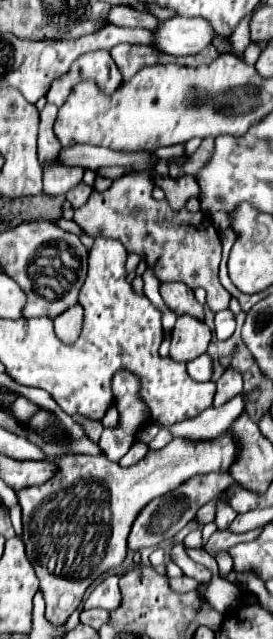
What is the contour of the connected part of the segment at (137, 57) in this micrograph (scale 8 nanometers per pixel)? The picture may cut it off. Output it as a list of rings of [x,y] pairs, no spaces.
[[[120,44],[114,46],[110,50],[110,56],[114,58],[118,70],[122,72],[122,82],[130,80],[140,68],[150,66],[150,64],[166,64],[166,62],[184,62],[184,58],[176,58],[176,56],[166,56],[150,46],[128,46],[128,44]]]

